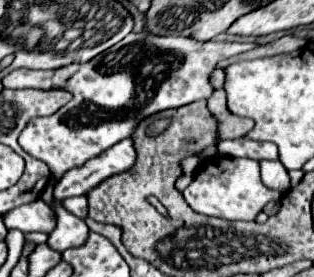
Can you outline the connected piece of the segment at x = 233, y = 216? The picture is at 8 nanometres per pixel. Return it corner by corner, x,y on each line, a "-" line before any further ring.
213,156
199,168
193,182
185,188
185,202
199,214
225,220
255,220
263,206
271,200
281,200
281,192
269,190
259,178
259,162
249,158

